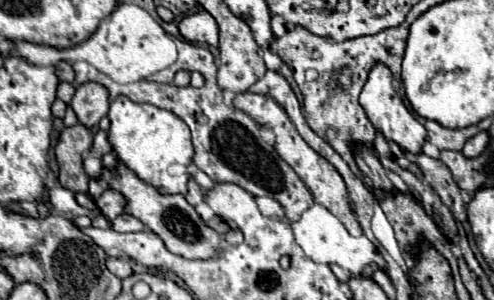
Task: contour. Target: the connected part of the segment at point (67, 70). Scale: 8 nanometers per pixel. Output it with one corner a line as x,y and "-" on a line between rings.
61,61
61,63
57,65
57,77
59,77
59,81
73,83
73,79
75,79
75,71
73,71
71,63
65,63
65,61

